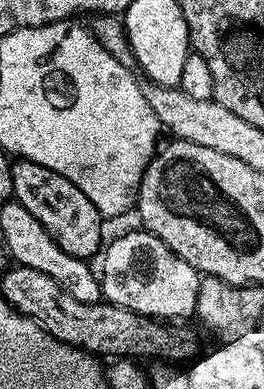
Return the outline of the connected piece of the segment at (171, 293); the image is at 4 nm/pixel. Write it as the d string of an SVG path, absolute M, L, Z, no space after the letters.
M142 228L119 234L110 242L111 239L101 254L101 285L106 301L160 320L187 320L194 315L201 277L199 271Z

